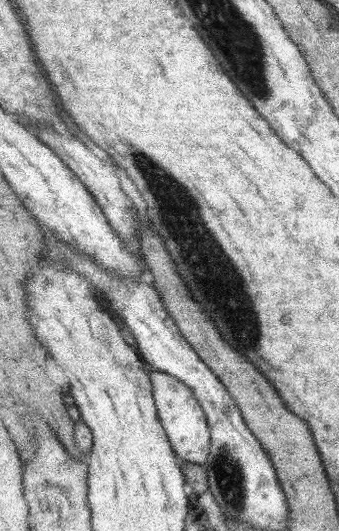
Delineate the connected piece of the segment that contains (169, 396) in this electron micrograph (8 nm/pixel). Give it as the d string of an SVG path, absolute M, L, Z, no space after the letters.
M165 372L151 373L153 393L158 407L160 422L167 430L171 445L182 462L192 462L205 466L211 453L211 430L207 421L207 414L196 400L194 393L175 376Z

